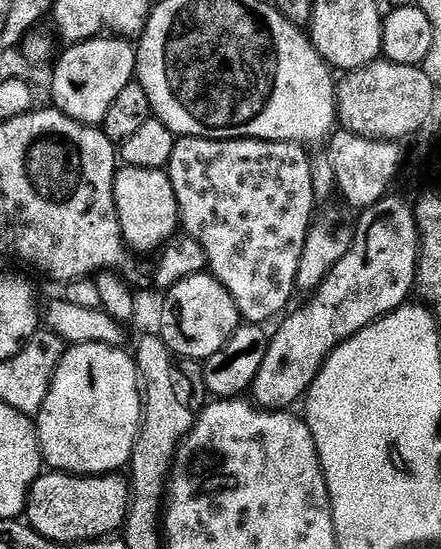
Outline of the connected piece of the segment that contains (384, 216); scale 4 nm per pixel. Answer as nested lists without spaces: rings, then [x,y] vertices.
[[[388,195],[362,210],[358,217],[355,234],[349,237],[344,257],[310,294],[311,302],[296,313],[288,312],[282,318],[283,326],[268,340],[267,350],[255,373],[253,401],[256,406],[272,411],[291,407],[310,389],[335,346],[378,317],[398,309],[413,293],[415,270],[419,268],[419,228],[412,206],[399,197]]]

